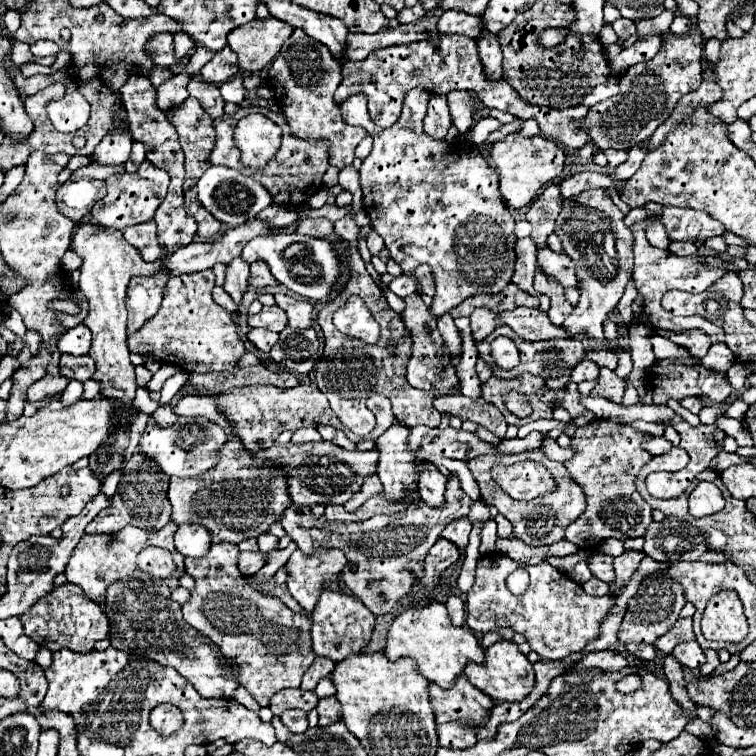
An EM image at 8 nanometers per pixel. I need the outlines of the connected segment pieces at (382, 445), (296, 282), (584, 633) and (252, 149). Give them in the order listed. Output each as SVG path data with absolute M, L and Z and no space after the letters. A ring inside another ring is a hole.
M393 424L377 438L377 476L381 478L389 500L401 498L403 492L413 488L417 482L415 456L407 450L407 436L407 426Z
M297 232L293 234L267 234L257 236L249 244L245 244L241 258L251 264L255 260L265 260L271 268L271 274L277 278L279 284L287 286L291 292L301 294L311 300L329 302L333 286L341 276L341 260L333 244L325 238L309 238Z
M493 552L481 556L477 564L477 580L467 594L467 626L479 634L501 626L511 626L515 632L527 638L531 650L535 650L543 660L563 660L585 650L589 642L597 640L601 622L607 618L613 602L615 598L609 594L601 598L585 594L577 582L549 566L549 562L527 566L505 554ZM515 568L525 568L531 576L531 584L521 596L513 596L505 586L507 576Z
M249 114L235 126L241 164L253 172L265 170L281 146L281 128L263 114Z

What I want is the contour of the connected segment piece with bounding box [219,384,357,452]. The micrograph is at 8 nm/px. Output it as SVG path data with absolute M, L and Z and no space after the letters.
M299 384L293 388L275 388L275 386L233 388L219 394L219 410L227 416L229 422L233 422L235 434L241 438L243 446L249 452L257 452L273 446L275 438L283 430L297 430L305 426L311 426L311 428L332 426L335 429L341 429L354 443L357 441L356 435L345 428L337 416L331 414L325 394L309 384Z

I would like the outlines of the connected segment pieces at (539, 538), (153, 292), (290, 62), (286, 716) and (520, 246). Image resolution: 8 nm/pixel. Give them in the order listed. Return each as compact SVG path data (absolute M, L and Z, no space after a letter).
M541 448L537 450L529 450L529 452L522 452L518 454L502 454L498 455L498 463L500 459L508 459L508 465L515 462L521 462L523 460L535 460L535 462L541 462L551 474L553 478L559 482L559 488L555 492L549 492L549 494L541 494L537 500L531 500L531 502L521 502L521 500L513 500L509 494L505 494L501 490L501 486L491 478L489 470L487 470L487 456L481 456L481 458L473 458L469 460L469 468L473 472L473 478L477 480L479 488L481 488L481 498L485 504L489 506L495 506L499 510L499 514L503 514L511 524L513 524L513 536L523 540L527 546L547 546L547 544L553 544L561 538L565 538L565 528L577 520L583 512L585 512L585 494L583 490L571 482L571 476L567 474L563 462L553 462L549 460Z
M155 274L145 278L133 278L127 288L127 336L135 334L151 316L157 314L161 306L163 286L167 274Z
M295 28L295 32L291 34L291 38L283 44L283 48L279 50L275 62L269 68L269 84L271 88L275 88L275 98L283 110L283 114L287 116L287 122L291 126L291 132L299 138L305 140L329 140L329 164L337 166L337 168L345 168L349 164L353 164L355 160L355 146L367 136L367 130L361 126L349 126L343 118L341 118L341 110L339 106L333 102L333 92L337 90L337 86L341 84L341 62L337 58L331 56L329 48L321 42L317 42L315 38L309 38L303 30Z
M285 710L281 714L281 722L295 734L301 734L309 728L307 724L307 714L303 710Z
M531 238L517 240L517 244L515 244L517 264L515 264L515 274L513 274L513 284L517 284L527 294L539 296L533 288L533 276L535 276L535 270L537 270L535 250L537 250L537 246L533 246Z

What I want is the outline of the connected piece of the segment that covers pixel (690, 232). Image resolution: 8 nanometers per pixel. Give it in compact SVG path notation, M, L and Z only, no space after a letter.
M669 206L669 208L663 208L661 216L671 240L703 242L705 238L721 236L725 232L721 222L709 218L709 214L705 212Z

